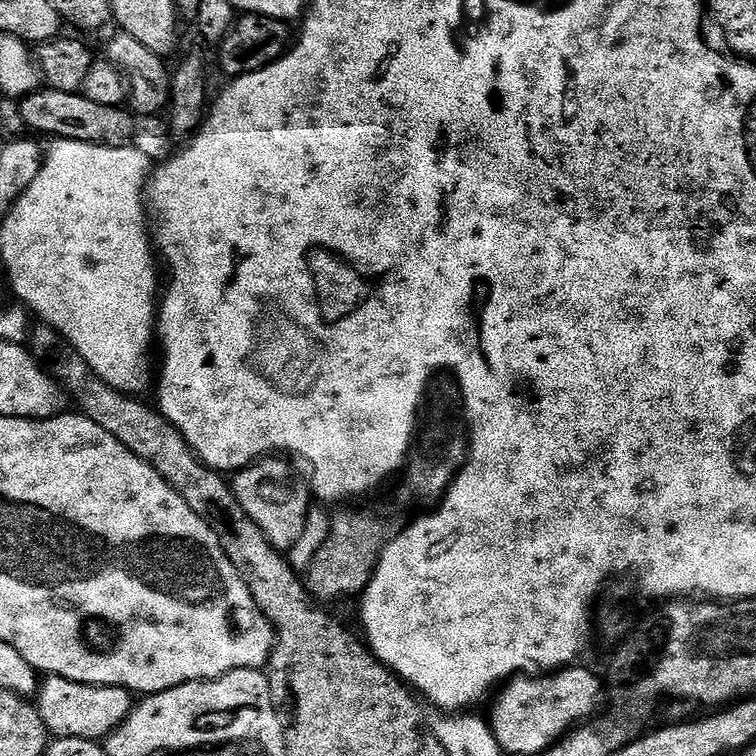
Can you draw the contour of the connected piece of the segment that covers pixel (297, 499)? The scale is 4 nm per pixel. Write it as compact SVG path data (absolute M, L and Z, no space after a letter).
M261 458L247 468L241 468L231 477L230 483L242 510L266 534L268 541L281 550L291 550L298 538L302 538L308 525L310 488L292 473L292 468L284 458Z

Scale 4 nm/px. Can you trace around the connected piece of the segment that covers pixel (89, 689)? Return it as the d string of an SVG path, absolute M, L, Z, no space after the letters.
M45 675L34 703L42 716L42 722L53 737L82 738L100 742L132 713L134 696L127 688L70 682L61 676Z

